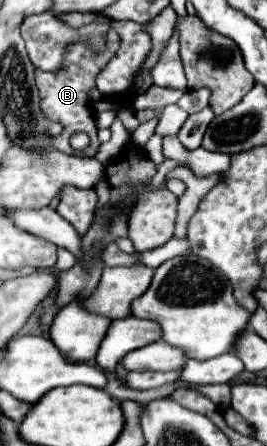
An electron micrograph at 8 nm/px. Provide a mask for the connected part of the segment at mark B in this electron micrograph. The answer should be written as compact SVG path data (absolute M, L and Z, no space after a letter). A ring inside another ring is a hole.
M110 27L108 29L108 47L100 57L90 57L86 47L76 45L76 47L72 47L72 57L68 57L68 67L64 71L60 71L58 75L36 69L36 85L40 91L40 109L44 111L46 119L62 125L62 133L58 137L52 137L52 141L50 141L54 149L72 153L72 155L80 155L80 157L94 157L98 153L100 139L98 139L98 127L96 127L96 113L94 113L92 103L88 103L88 91L96 87L96 71L100 71L100 67L104 67L104 63L108 63L108 59L112 59L112 53L116 55L118 47L120 47L120 37ZM78 131L88 133L92 139L92 145L86 151L74 151L68 143L70 135L74 135Z

